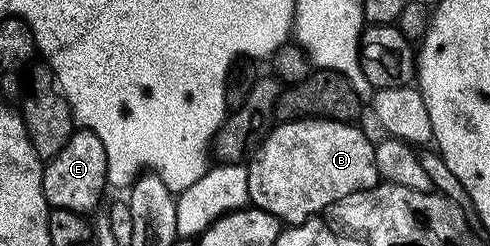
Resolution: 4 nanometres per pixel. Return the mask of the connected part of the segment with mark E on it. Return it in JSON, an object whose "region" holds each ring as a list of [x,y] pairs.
{"region":[[[85,129],[74,130],[68,145],[64,145],[64,149],[60,149],[60,153],[56,153],[51,159],[45,160],[42,192],[47,204],[53,209],[72,209],[84,216],[89,216],[90,211],[97,212],[102,194],[108,191],[107,169],[108,157],[104,153],[104,140]]]}

